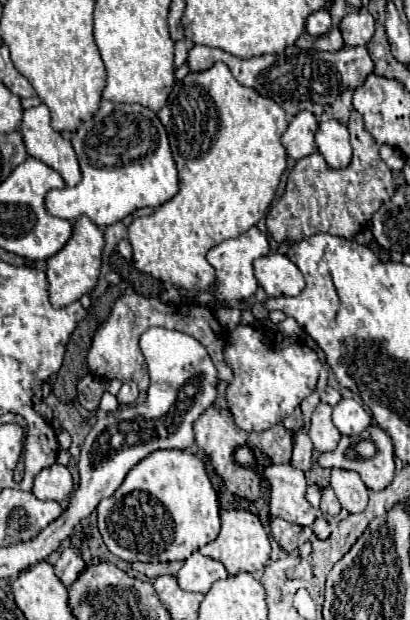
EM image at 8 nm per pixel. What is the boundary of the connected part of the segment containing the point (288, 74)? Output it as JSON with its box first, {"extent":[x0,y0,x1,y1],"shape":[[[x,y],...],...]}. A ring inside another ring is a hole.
{"extent":[187,45,375,105],"shape":[[[195,45],[189,51],[187,61],[191,65],[191,71],[203,71],[203,69],[209,69],[213,63],[223,61],[231,67],[233,75],[237,77],[237,81],[241,85],[253,87],[261,95],[271,97],[277,103],[295,99],[295,101],[313,101],[319,105],[333,105],[333,101],[341,95],[343,85],[349,89],[359,87],[359,83],[363,83],[365,77],[369,77],[375,67],[365,45],[343,47],[341,51],[335,51],[335,53],[321,53],[315,49],[289,47],[281,55],[259,55],[259,57],[251,57],[251,59],[237,59],[221,49],[209,49],[209,47]]]}

